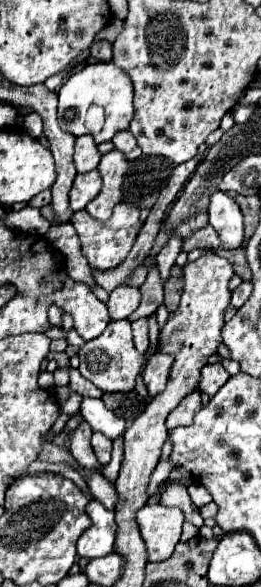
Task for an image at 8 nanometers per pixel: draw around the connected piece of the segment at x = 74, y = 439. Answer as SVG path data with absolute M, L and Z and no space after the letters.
M82 419L80 425L72 431L70 435L70 453L74 455L74 459L78 459L78 463L82 463L82 467L102 467L98 463L98 459L94 459L94 451L90 447L90 435L92 435L92 427Z

